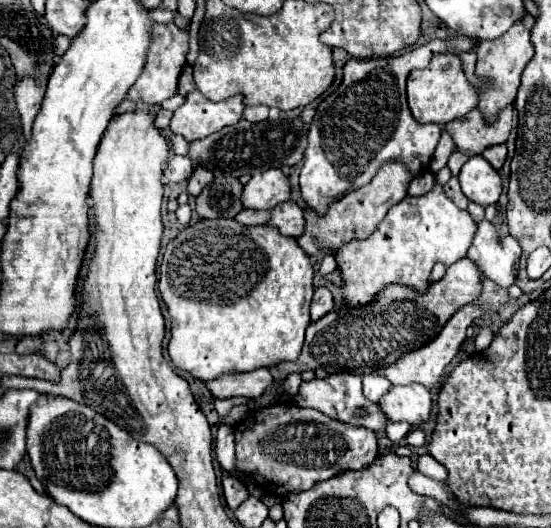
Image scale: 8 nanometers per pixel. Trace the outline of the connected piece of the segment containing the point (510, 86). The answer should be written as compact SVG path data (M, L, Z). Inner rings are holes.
M522 20L514 22L512 28L502 34L500 38L494 40L484 40L478 44L476 48L478 54L478 62L476 62L476 74L480 78L490 80L490 86L486 90L480 92L480 110L484 112L484 116L488 116L488 120L494 120L496 114L500 112L500 108L504 104L514 102L516 98L516 90L520 86L520 74L526 68L526 64L532 60L534 56L534 46L530 42L530 30L522 24Z

